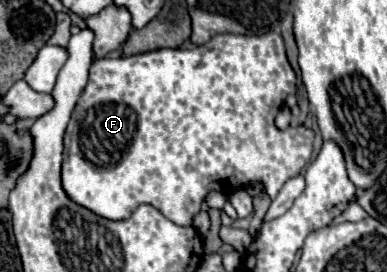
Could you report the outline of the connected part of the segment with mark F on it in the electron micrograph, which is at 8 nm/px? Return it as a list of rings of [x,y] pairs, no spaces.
[[[266,32],[262,36],[236,36],[236,34],[216,34],[210,42],[196,46],[192,50],[180,50],[180,48],[162,48],[152,52],[142,52],[134,56],[122,56],[122,58],[102,58],[94,60],[90,68],[90,80],[76,102],[76,108],[72,112],[72,118],[66,128],[64,136],[64,162],[62,162],[62,186],[66,194],[80,206],[96,212],[98,216],[110,218],[110,220],[124,220],[128,218],[140,204],[152,204],[158,208],[168,220],[180,226],[190,226],[194,216],[200,212],[202,202],[210,192],[236,192],[240,188],[248,188],[250,184],[258,182],[264,186],[266,194],[274,198],[282,184],[304,170],[306,162],[312,158],[312,144],[314,144],[314,132],[302,124],[296,124],[292,128],[280,130],[274,124],[274,118],[288,98],[288,94],[294,94],[296,88],[296,74],[292,66],[286,60],[284,52],[284,40],[278,32]]]

